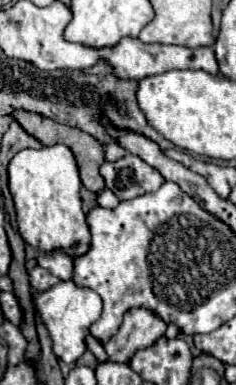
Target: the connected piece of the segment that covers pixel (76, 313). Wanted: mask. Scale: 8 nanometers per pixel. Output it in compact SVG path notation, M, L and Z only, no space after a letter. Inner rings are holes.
M61 280L53 288L41 292L37 296L37 308L39 308L41 320L45 322L49 334L51 334L55 356L67 364L75 364L87 350L85 338L89 334L89 326L93 322L97 322L103 312L101 310L103 302L97 296L97 292L93 292L91 288L77 286L73 280ZM93 294L95 294L95 304L93 304Z

